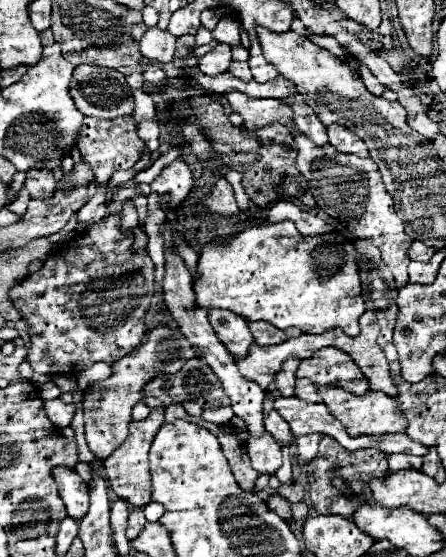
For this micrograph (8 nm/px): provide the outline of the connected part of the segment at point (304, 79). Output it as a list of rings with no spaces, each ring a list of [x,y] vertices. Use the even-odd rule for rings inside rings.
[[[256,26],[256,34],[264,50],[264,58],[272,66],[276,66],[280,76],[294,82],[296,92],[306,96],[306,104],[316,110],[320,122],[324,126],[330,126],[332,122],[342,124],[360,134],[360,138],[364,138],[364,142],[368,144],[370,158],[376,164],[384,162],[384,150],[388,150],[388,146],[396,146],[396,138],[406,138],[406,134],[410,134],[412,128],[406,124],[404,108],[398,102],[390,102],[386,98],[370,94],[360,74],[344,64],[340,58],[336,58],[332,52],[318,48],[306,36],[300,36],[292,30],[278,34],[268,28]],[[338,92],[352,92],[352,98],[340,96]]]

